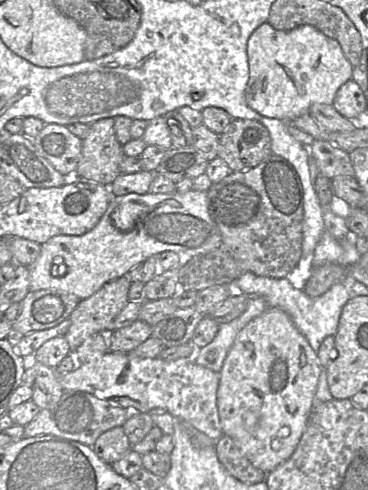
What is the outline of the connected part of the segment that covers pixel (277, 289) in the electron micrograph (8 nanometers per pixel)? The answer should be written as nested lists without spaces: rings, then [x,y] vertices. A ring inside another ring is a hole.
[[[244,271],[240,277],[227,286],[239,289],[248,296],[262,297],[269,307],[278,308],[287,313],[295,327],[305,336],[316,353],[326,337],[335,336],[342,310],[351,299],[350,293],[342,283],[333,285],[327,292],[317,298],[311,298],[303,290],[293,288],[285,278],[260,277],[248,271]]]

